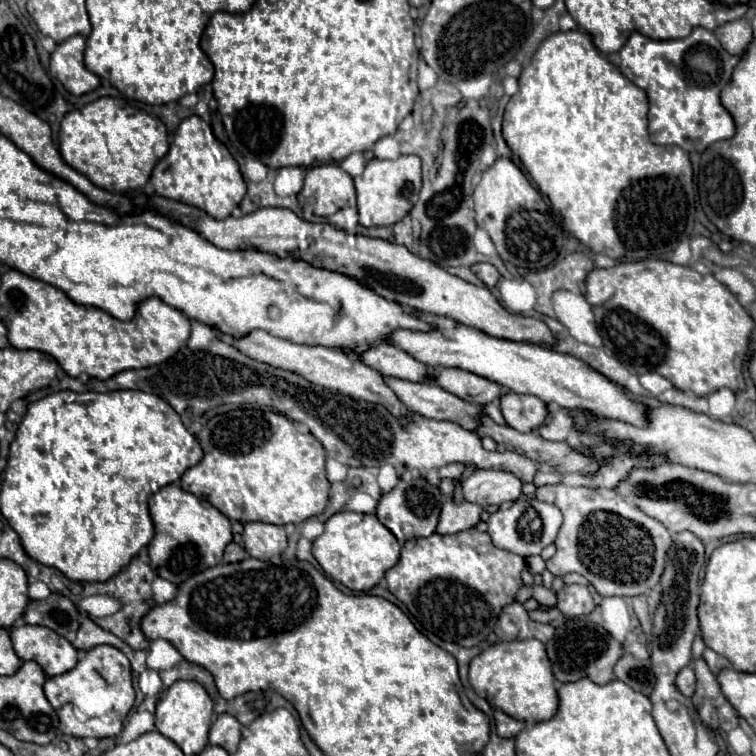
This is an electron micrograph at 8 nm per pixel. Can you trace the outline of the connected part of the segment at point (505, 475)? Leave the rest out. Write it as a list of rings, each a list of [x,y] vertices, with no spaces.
[[[478,468],[472,476],[464,480],[464,498],[468,502],[480,504],[482,508],[490,504],[512,502],[522,494],[522,482],[516,474],[498,468]]]

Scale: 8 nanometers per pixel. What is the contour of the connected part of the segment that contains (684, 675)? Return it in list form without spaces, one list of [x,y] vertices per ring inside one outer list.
[[[690,666],[682,668],[678,678],[676,678],[676,686],[680,688],[680,692],[684,696],[692,696],[694,694],[694,688],[696,688],[696,676],[694,676],[694,670]]]

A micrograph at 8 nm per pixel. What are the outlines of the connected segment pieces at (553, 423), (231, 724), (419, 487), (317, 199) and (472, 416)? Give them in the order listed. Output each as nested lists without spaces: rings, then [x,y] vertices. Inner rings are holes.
[[[564,408],[550,412],[550,414],[546,416],[544,424],[540,426],[540,436],[542,436],[544,440],[564,442],[570,432],[574,432],[572,416],[570,416],[568,410],[564,410]]]
[[[218,714],[210,728],[210,744],[222,746],[228,754],[234,754],[240,742],[240,722],[230,714]]]
[[[404,474],[400,482],[394,486],[394,490],[384,492],[380,496],[376,516],[398,538],[398,542],[406,542],[410,538],[424,538],[424,536],[434,534],[436,530],[442,500],[444,498],[438,486],[430,486],[428,480],[424,480],[418,474],[410,474],[410,476]]]
[[[320,164],[306,172],[298,200],[302,208],[328,218],[342,204],[356,206],[354,182],[338,164]]]
[[[384,376],[384,382],[392,392],[396,392],[398,400],[410,410],[426,418],[434,420],[450,420],[460,424],[466,430],[478,428],[478,416],[484,414],[482,406],[470,404],[442,390],[434,382],[410,382],[394,376]]]

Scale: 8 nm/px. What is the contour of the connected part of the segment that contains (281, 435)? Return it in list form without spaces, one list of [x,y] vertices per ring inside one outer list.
[[[240,408],[218,414],[198,434],[204,458],[182,474],[180,486],[208,500],[230,520],[300,524],[326,510],[330,482],[326,478],[326,452],[298,424],[278,412]]]

